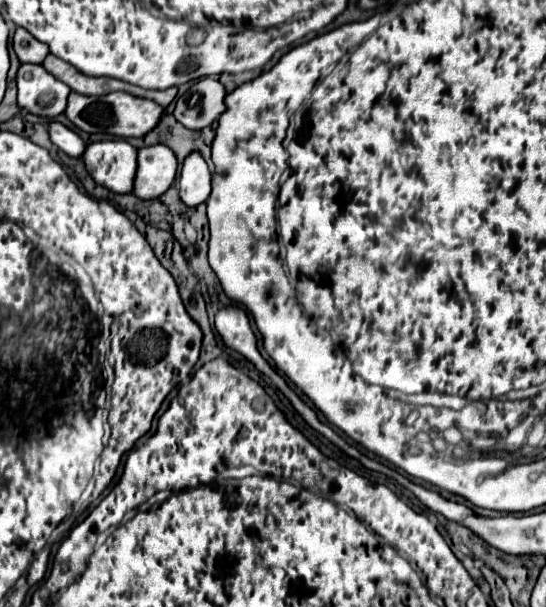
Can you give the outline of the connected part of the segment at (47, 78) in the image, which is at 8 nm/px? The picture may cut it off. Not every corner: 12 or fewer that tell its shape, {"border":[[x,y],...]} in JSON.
{"border":[[22,63],[16,73],[18,105],[56,117],[70,87],[42,65]]}

